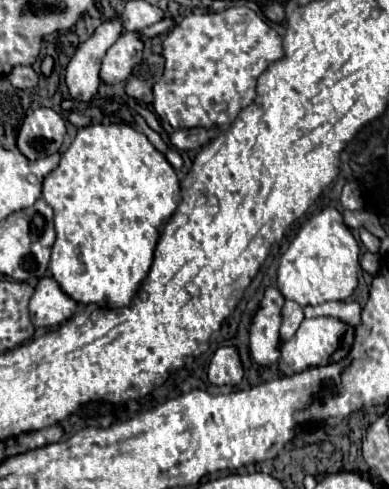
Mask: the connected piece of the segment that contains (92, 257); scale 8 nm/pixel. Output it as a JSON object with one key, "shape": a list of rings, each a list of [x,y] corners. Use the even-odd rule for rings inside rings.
{"shape":[[[121,122],[120,124],[101,124],[101,126],[91,124],[91,126],[83,128],[81,132],[77,132],[71,146],[63,152],[59,166],[45,178],[43,198],[55,212],[57,240],[51,248],[51,262],[49,262],[51,276],[57,280],[61,290],[71,300],[75,300],[79,304],[97,304],[101,308],[117,308],[117,306],[127,306],[129,298],[133,298],[133,294],[137,294],[137,286],[141,286],[141,278],[147,278],[147,274],[151,270],[151,264],[153,264],[153,250],[157,246],[157,238],[161,236],[161,230],[163,230],[165,222],[173,216],[173,210],[177,210],[177,206],[181,202],[181,190],[179,190],[179,178],[177,178],[173,166],[165,160],[165,156],[159,150],[153,148],[153,144],[147,140],[145,134],[141,134],[141,132],[137,132],[131,126]]]}

